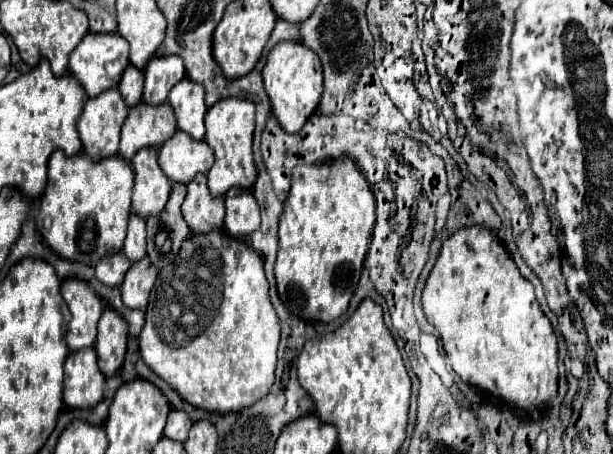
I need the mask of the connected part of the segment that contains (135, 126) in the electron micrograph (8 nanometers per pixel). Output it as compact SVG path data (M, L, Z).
M139 103L129 109L129 117L121 129L119 155L127 161L143 147L161 147L177 131L173 109L163 105Z

